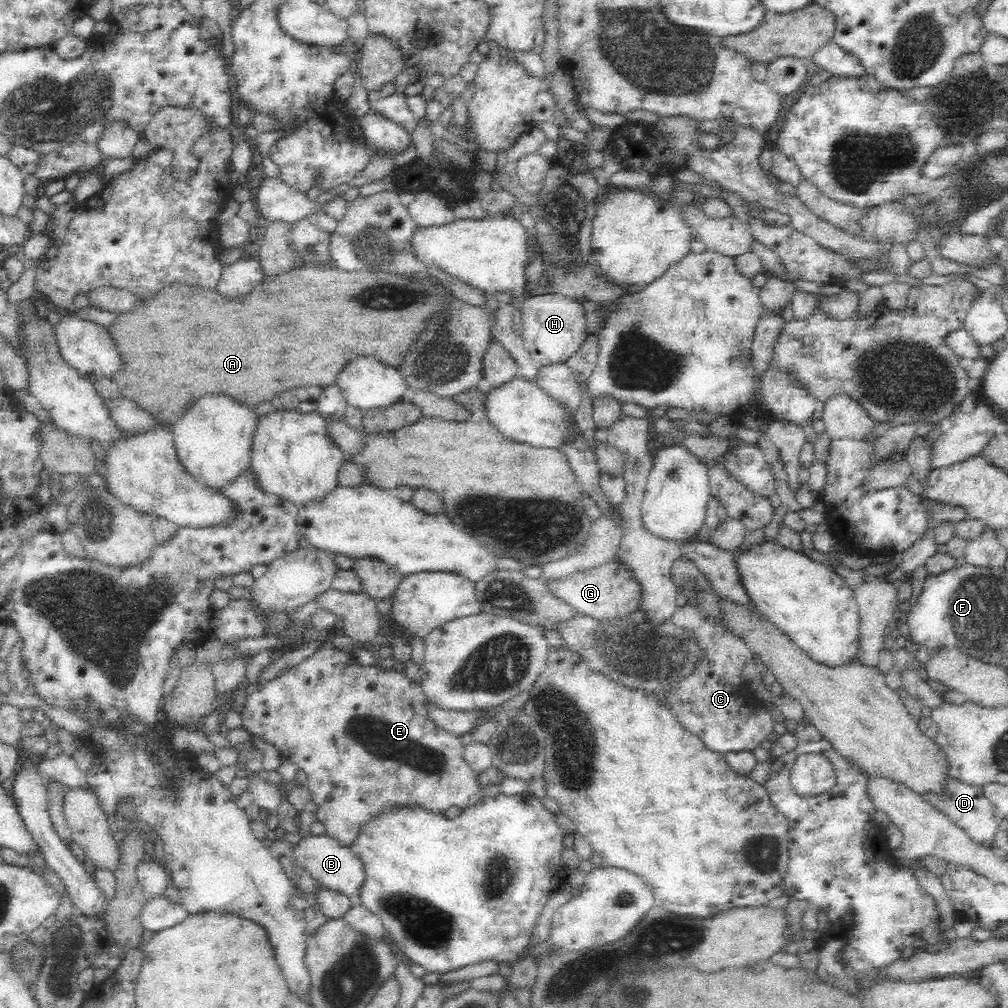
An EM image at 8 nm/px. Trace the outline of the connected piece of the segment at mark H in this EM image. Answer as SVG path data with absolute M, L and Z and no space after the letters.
M557 294L527 297L521 302L524 344L538 370L546 365L566 363L579 348L587 332L582 304Z

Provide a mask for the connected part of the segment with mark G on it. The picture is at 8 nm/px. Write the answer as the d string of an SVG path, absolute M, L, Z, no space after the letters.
M618 560L570 571L561 577L541 579L547 592L562 599L576 613L591 616L596 620L625 617L637 610L640 587L632 573Z

